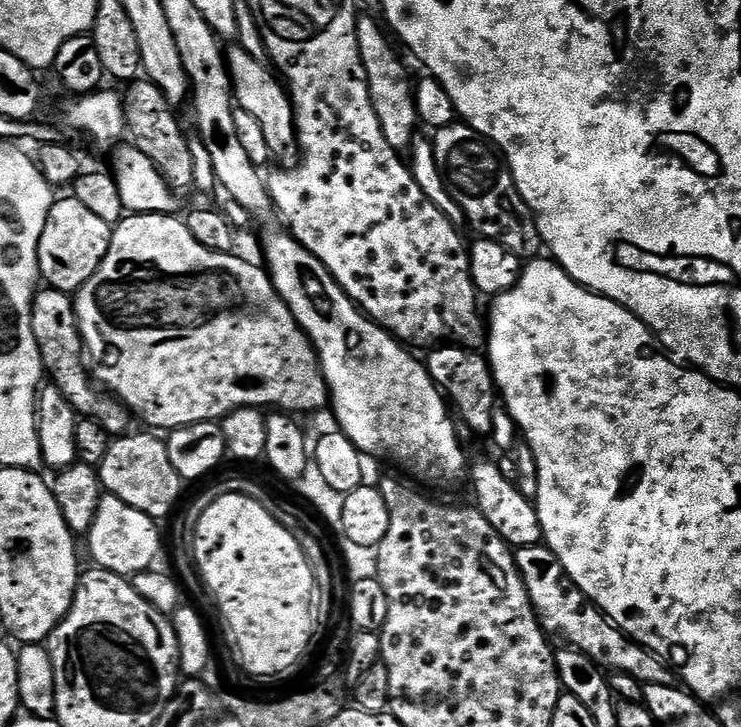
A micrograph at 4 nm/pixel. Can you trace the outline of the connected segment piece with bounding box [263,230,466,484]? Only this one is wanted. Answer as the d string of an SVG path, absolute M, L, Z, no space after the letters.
M281 230L265 234L264 260L266 271L272 278L272 285L278 290L286 306L290 306L294 318L316 347L320 368L324 371L324 381L328 383L330 412L336 415L336 420L340 423L337 424L339 431L347 434L350 442L354 442L354 446L358 446L358 450L363 452L365 457L385 456L386 459L401 464L409 472L409 477L417 476L412 477L417 481L433 480L440 484L443 480L458 479L463 472L465 475L466 449L460 444L456 433L457 421L446 403L444 393L436 387L427 367L421 361L419 364L408 353L411 351L392 333L381 328L376 321L369 320L357 308L356 303L340 289L324 263L313 252L307 252L292 237L291 232Z

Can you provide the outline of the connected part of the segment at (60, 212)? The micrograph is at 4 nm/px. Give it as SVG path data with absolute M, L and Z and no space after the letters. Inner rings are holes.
M75 198L57 199L46 218L46 230L38 242L38 266L43 283L57 292L75 294L98 270L102 258L106 258L112 241L113 225L86 210Z

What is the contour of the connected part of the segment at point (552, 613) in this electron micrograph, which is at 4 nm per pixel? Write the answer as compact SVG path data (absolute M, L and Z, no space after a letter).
M517 548L514 555L536 617L549 637L561 636L565 645L588 655L600 669L612 674L632 676L642 685L670 686L677 683L676 673L662 657L630 639L595 604L584 597L582 590L578 590L578 586L566 574L562 562L558 562L549 548Z

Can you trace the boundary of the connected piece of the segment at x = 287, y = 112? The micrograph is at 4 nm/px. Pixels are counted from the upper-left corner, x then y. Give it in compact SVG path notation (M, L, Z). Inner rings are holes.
M243 46L232 47L227 49L226 59L228 72L232 75L235 103L246 110L246 114L253 116L258 126L262 126L262 135L266 137L266 146L270 146L272 160L279 161L279 165L286 170L296 167L301 151L296 142L296 116L292 112L292 97L288 95L285 85L264 69L265 65L261 61L255 60Z

